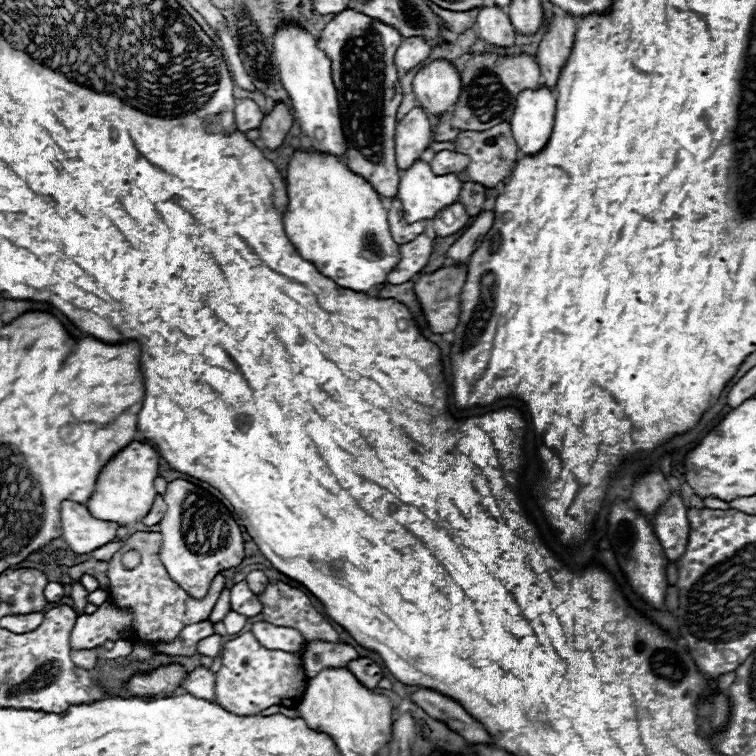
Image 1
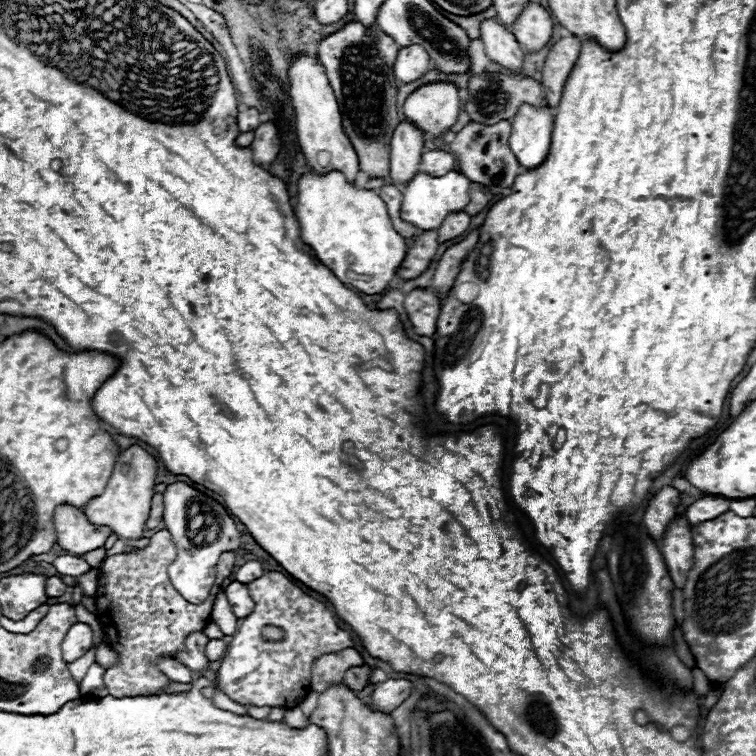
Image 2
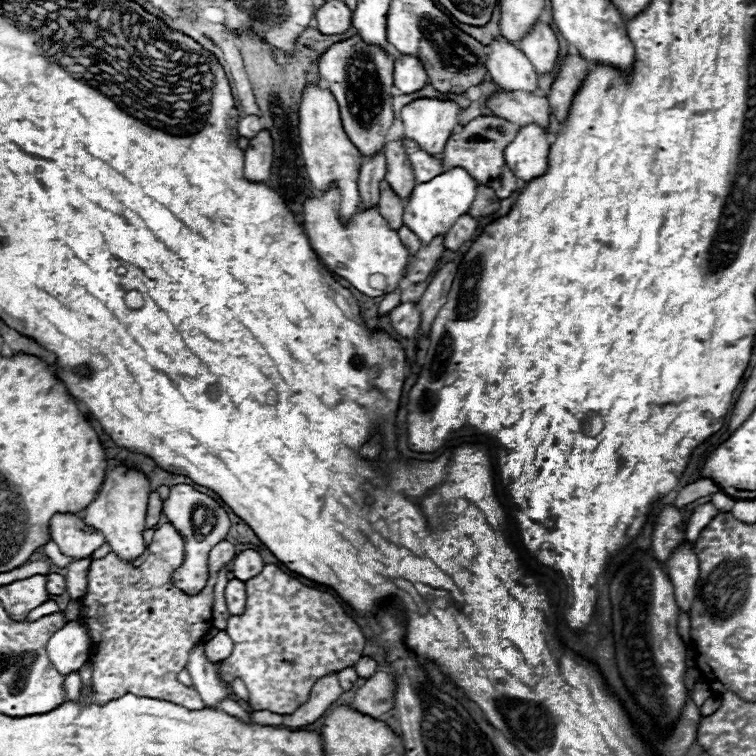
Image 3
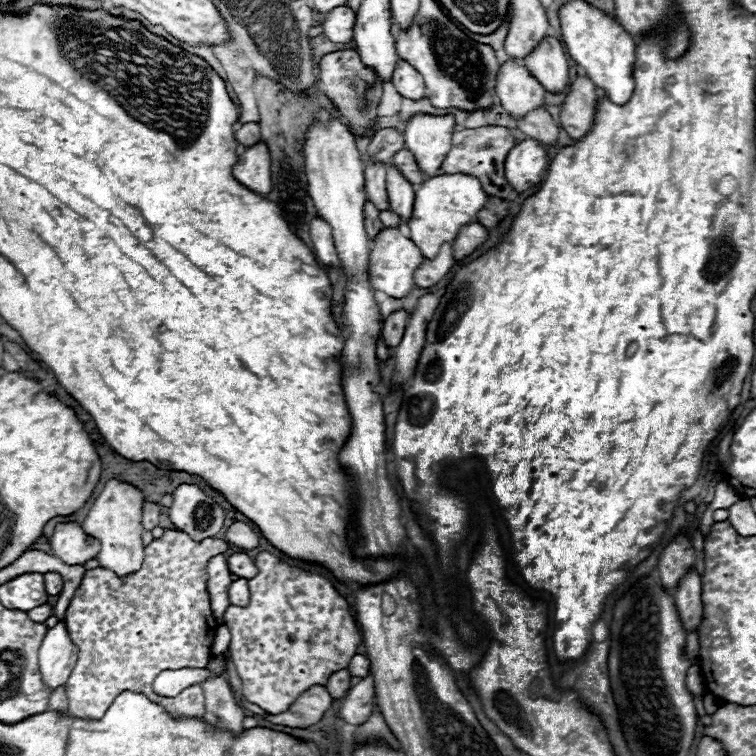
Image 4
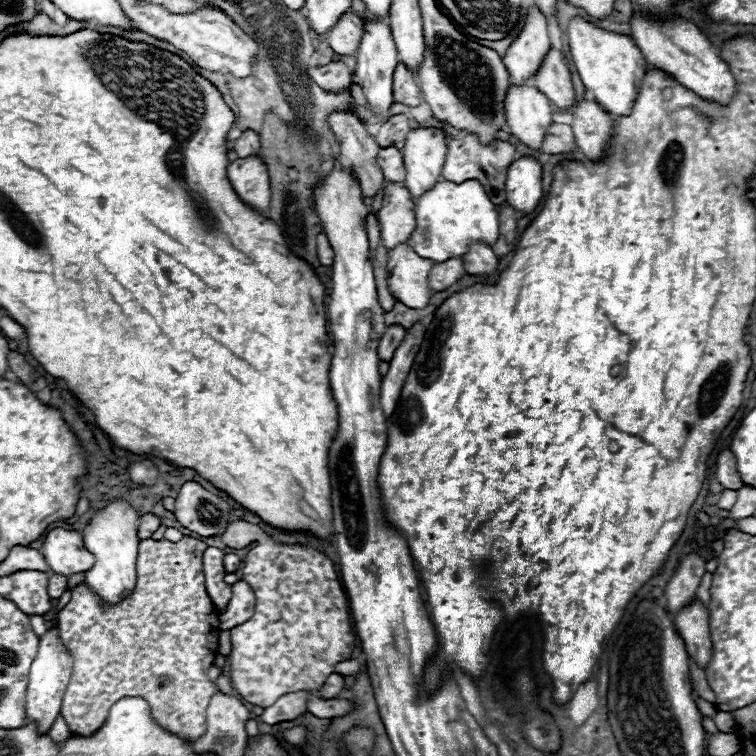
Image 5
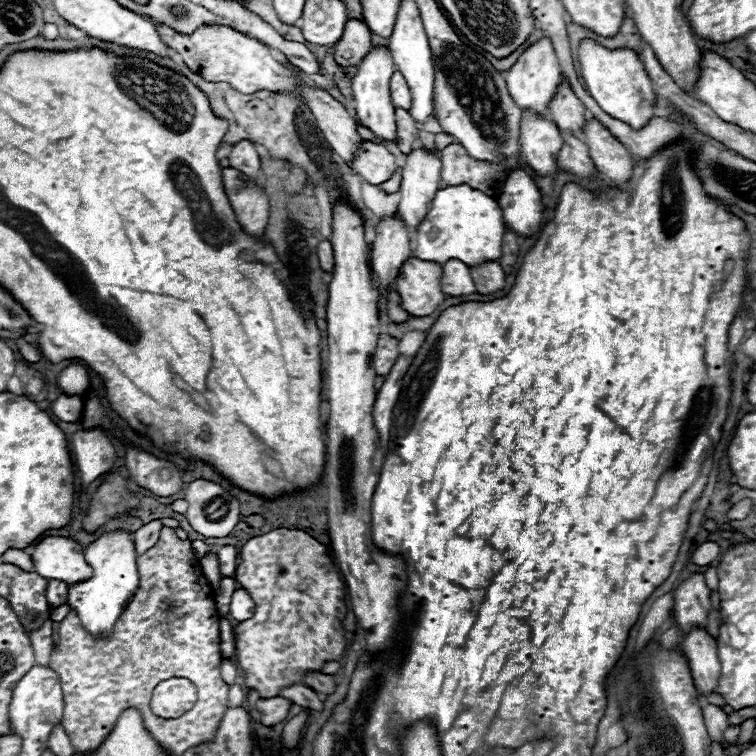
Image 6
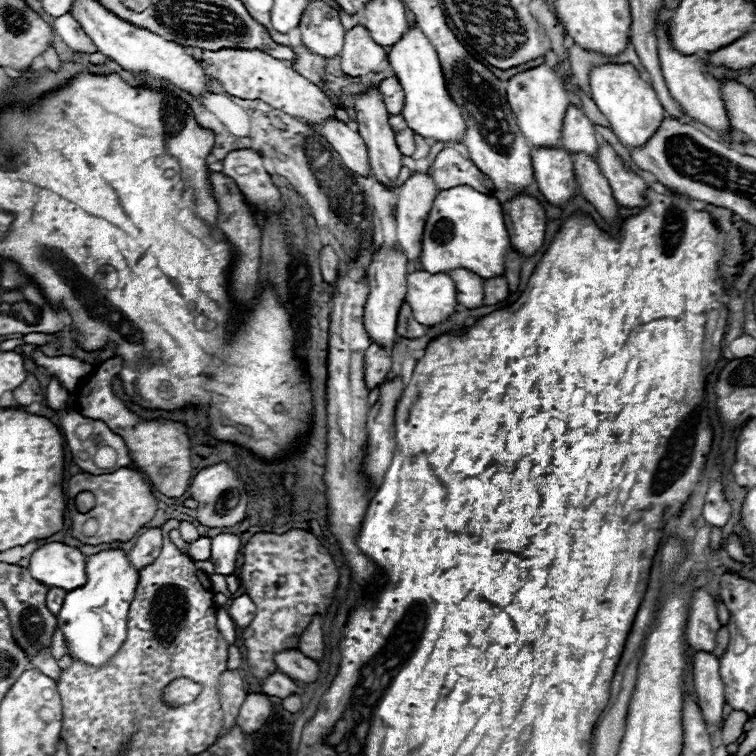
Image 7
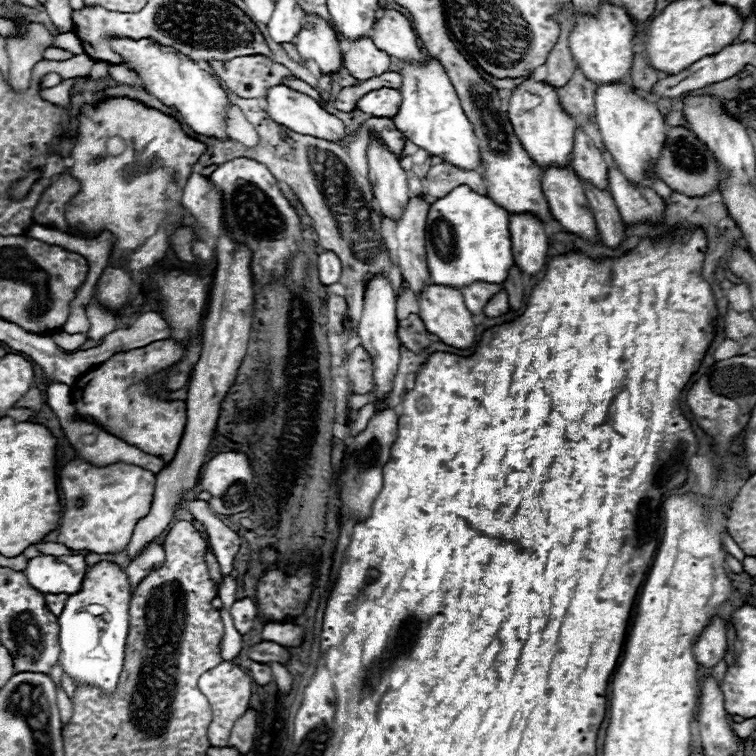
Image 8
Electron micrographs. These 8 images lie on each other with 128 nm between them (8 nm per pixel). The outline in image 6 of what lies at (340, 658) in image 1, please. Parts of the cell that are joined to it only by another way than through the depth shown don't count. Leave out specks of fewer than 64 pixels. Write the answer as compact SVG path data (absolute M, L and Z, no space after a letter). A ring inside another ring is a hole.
M260 698L256 702L256 710L260 712L260 722L264 726L274 726L278 722L282 722L288 716L290 710L290 700L286 698Z

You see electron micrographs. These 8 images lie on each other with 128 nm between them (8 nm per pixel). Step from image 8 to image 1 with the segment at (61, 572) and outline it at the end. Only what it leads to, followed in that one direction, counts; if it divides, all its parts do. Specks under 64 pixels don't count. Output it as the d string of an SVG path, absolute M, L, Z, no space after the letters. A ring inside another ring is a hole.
M70 500L62 502L60 508L62 522L62 538L68 548L76 554L90 554L92 550L112 542L116 538L118 524L96 520L90 516L88 508Z

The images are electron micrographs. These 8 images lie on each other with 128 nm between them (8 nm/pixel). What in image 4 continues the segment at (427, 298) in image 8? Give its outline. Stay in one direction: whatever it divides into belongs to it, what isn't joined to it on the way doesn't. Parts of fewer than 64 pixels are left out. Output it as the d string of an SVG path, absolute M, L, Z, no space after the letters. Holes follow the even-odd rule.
M384 228L374 240L374 248L370 252L368 278L376 290L382 290L392 298L404 298L416 288L414 272L420 268L422 262L424 262L424 256L416 248L416 244L412 244L410 238L406 238L398 228Z

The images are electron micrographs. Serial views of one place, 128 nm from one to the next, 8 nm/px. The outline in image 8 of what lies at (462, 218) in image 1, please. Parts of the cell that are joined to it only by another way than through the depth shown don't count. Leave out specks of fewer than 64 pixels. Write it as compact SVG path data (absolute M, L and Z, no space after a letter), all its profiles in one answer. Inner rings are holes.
M502 290L502 292L498 292L486 306L484 306L484 316L488 316L488 318L496 318L496 316L502 316L502 314L506 314L508 312L508 296L506 296L506 292Z

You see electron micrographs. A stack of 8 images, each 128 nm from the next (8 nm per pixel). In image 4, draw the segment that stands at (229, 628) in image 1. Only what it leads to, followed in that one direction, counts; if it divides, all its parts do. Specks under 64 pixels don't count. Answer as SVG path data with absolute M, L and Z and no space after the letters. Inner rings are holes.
M214 556L208 562L208 594L210 594L210 602L212 602L212 612L214 618L218 622L222 622L230 600L228 600L228 588L230 588L232 580L230 580L230 570L226 564L226 556Z

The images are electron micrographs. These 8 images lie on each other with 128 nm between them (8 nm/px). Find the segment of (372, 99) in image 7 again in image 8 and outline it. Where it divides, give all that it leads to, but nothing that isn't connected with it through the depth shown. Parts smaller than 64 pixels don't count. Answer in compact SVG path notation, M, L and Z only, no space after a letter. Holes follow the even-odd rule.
M368 138L368 166L370 166L370 184L374 198L380 206L382 216L390 220L400 220L408 200L408 178L400 160L376 138Z

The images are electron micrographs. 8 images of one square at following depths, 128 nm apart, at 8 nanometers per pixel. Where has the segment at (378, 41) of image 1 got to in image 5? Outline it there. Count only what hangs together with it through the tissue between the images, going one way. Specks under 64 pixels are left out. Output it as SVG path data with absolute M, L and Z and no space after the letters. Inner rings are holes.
M330 62L326 66L310 66L308 76L326 90L346 90L348 84L352 84L354 74L342 64L342 62Z

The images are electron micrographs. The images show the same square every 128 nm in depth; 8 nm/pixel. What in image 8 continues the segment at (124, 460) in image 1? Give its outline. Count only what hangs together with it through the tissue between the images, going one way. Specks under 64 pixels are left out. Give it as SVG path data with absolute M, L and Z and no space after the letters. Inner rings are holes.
M100 562L88 568L82 590L76 592L76 596L68 596L64 612L58 616L58 664L76 686L96 686L108 696L116 690L124 666L130 596L128 578L114 562Z

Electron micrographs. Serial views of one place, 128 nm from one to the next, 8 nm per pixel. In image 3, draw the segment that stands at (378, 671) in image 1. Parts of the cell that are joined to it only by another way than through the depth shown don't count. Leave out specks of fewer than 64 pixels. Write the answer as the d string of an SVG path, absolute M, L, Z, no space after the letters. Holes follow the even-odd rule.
M344 668L344 670L340 670L336 676L338 676L340 686L342 686L342 690L344 690L344 692L346 692L346 690L350 690L350 688L354 686L354 682L358 680L358 674L356 674L356 670L354 670L354 668Z

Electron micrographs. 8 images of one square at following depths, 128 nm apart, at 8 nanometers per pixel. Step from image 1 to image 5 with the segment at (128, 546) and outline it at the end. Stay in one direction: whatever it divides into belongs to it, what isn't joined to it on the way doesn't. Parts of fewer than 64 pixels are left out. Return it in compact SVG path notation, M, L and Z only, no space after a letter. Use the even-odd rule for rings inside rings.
M184 536L180 542L170 540L142 540L138 548L138 582L130 596L112 608L102 608L100 600L84 586L72 590L72 598L60 612L60 640L74 658L72 676L62 700L62 718L66 720L74 736L92 736L108 718L108 712L116 700L124 696L138 696L148 700L152 718L170 734L196 742L206 732L206 708L218 690L216 682L208 678L208 670L214 664L218 652L220 620L218 610L206 594L202 554L206 544ZM166 676L168 682L158 686L158 680Z

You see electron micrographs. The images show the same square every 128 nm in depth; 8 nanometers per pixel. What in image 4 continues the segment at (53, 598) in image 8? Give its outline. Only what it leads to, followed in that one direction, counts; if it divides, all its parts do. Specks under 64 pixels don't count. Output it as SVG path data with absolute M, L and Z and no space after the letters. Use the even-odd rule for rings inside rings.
M48 572L48 574L44 574L44 580L46 580L46 592L50 594L50 596L56 596L56 594L60 594L62 592L62 576L58 574L58 572Z

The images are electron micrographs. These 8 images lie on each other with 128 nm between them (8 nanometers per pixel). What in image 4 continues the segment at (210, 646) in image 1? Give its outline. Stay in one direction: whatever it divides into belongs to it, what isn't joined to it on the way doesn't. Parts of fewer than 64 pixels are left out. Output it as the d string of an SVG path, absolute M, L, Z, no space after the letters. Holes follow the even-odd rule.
M222 624L222 626L218 628L218 632L216 632L216 638L214 638L214 644L212 644L212 654L216 656L216 654L226 652L228 644L230 644L230 630Z

